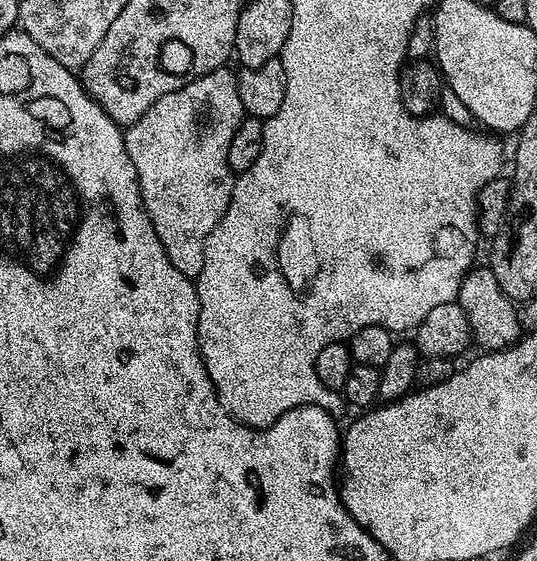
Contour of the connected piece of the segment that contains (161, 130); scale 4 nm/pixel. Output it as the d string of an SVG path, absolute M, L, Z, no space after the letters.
M219 69L193 79L172 93L164 93L144 117L129 124L124 131L126 152L132 157L132 165L136 165L142 206L152 221L156 237L160 237L160 245L164 245L170 264L192 281L197 280L204 269L204 245L230 204L236 175L228 165L228 145L232 145L232 133L242 124L243 118L235 72Z

